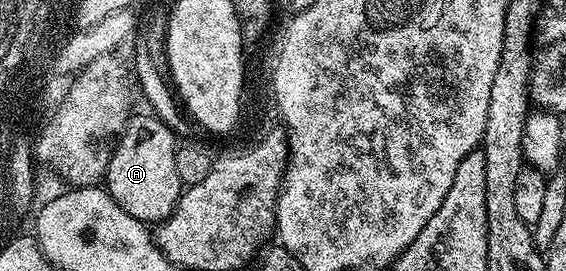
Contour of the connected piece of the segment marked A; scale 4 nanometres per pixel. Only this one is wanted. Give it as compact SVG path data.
M131 115L126 121L126 129L117 137L113 145L108 170L104 177L104 187L110 197L128 210L132 218L147 226L157 226L167 220L176 210L176 202L182 197L184 182L176 174L176 154L180 144L174 141L175 129L170 128L156 115L140 117Z

